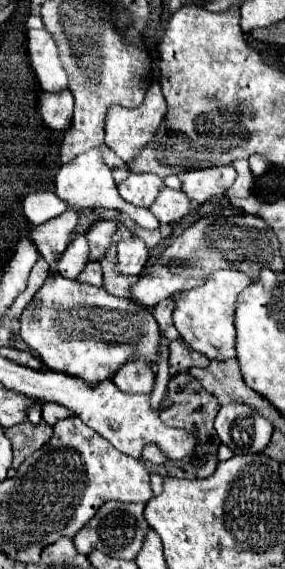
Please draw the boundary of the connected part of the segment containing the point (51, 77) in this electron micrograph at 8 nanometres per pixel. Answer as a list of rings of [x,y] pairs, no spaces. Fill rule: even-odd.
[[[45,28],[27,32],[27,52],[37,82],[47,92],[61,92],[69,86],[67,74],[59,60],[59,50],[53,36]]]

